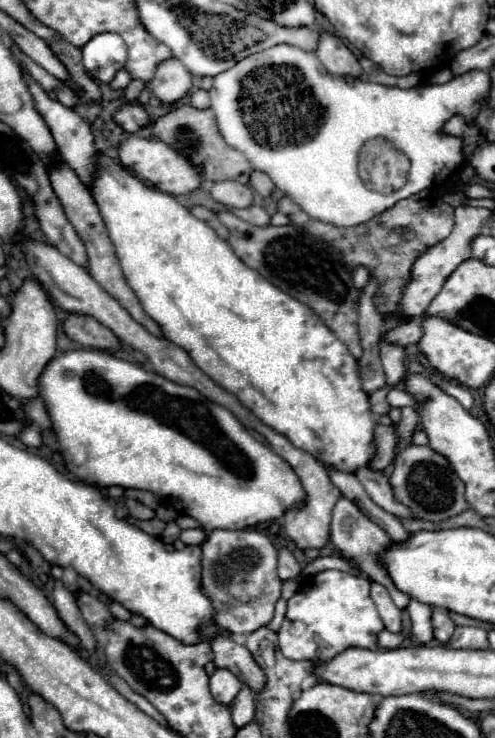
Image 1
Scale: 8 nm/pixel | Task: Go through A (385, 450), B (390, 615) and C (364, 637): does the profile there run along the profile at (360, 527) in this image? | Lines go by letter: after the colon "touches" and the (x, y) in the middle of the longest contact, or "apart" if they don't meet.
A: apart
B: touches (389, 593)
C: touches (367, 577)

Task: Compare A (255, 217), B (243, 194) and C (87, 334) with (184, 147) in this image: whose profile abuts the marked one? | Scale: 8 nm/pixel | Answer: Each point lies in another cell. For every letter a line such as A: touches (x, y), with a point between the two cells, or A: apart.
A: apart
B: touches (230, 180)
C: apart

